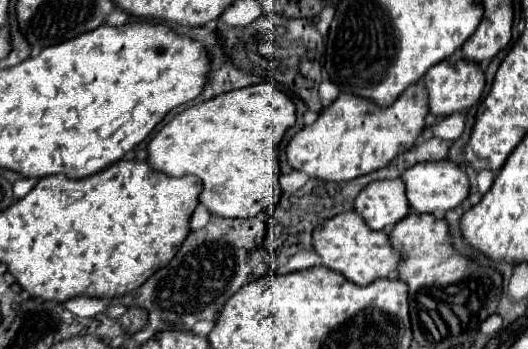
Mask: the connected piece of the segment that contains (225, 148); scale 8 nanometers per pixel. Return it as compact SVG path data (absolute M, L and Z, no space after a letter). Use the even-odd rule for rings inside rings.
M260 83L244 89L234 89L204 103L192 105L190 109L178 113L170 123L166 123L148 143L146 163L152 171L164 173L168 177L196 175L204 185L200 193L200 205L204 205L212 215L254 217L264 207L276 206L280 201L278 145L286 129L292 127L294 121L294 103L274 85Z

